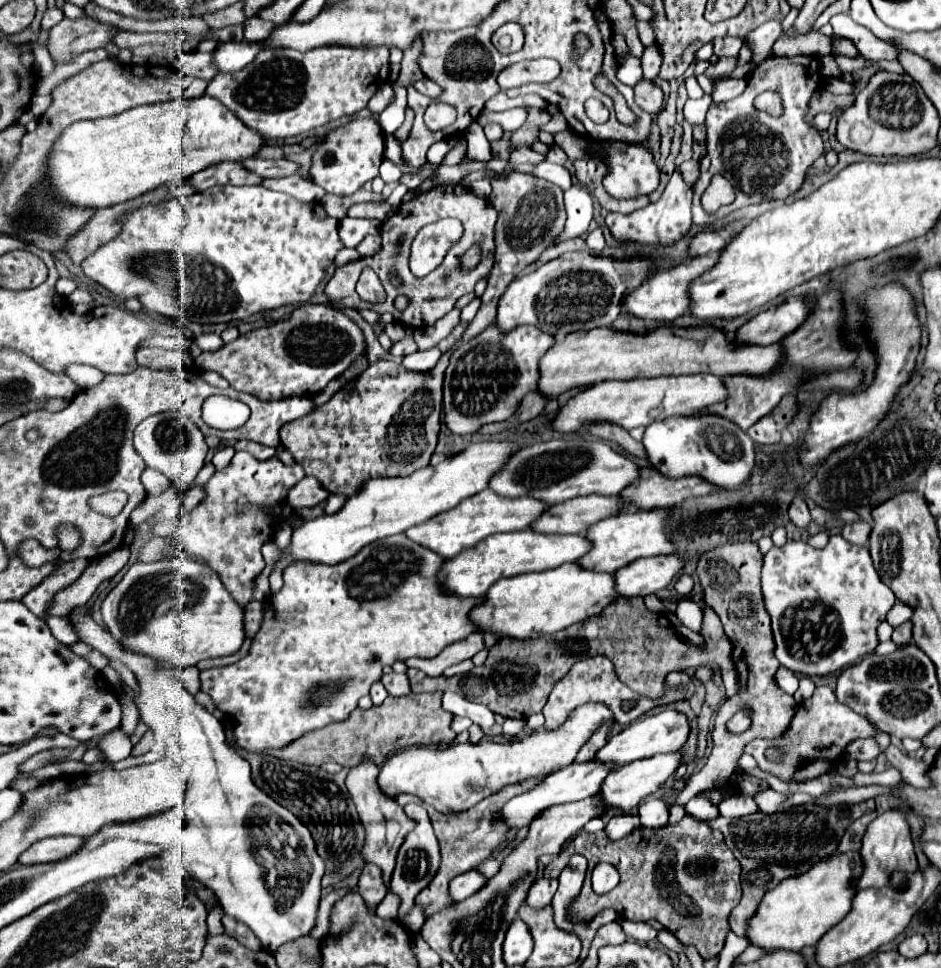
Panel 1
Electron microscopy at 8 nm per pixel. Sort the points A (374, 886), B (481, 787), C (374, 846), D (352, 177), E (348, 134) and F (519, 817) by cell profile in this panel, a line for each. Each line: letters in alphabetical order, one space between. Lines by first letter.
A
B
C
D E
F

